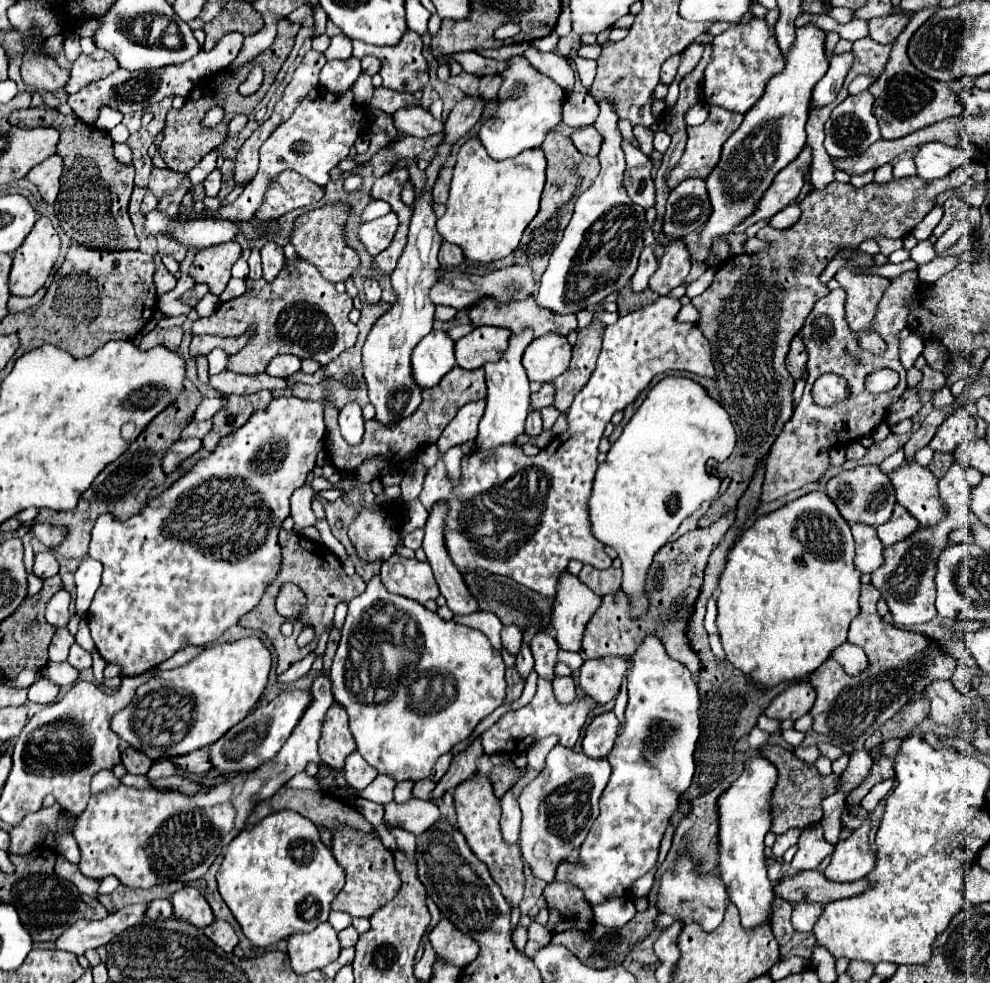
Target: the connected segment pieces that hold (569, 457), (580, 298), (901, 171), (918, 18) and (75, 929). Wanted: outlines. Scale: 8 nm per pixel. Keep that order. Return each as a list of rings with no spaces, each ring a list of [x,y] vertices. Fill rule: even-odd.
[[[662,296],[654,304],[642,310],[630,312],[618,318],[616,323],[604,328],[602,350],[598,356],[596,370],[592,378],[588,380],[588,384],[578,392],[578,396],[574,398],[566,414],[570,420],[568,432],[556,436],[536,456],[526,456],[518,444],[502,444],[500,448],[486,450],[486,452],[474,450],[470,456],[462,458],[462,474],[458,482],[450,480],[442,458],[430,468],[422,494],[418,498],[426,506],[428,512],[436,502],[440,500],[448,502],[444,546],[448,550],[452,564],[458,568],[458,572],[464,574],[464,572],[482,568],[490,574],[508,576],[514,582],[542,596],[554,596],[558,578],[566,570],[570,560],[580,560],[582,564],[590,564],[598,570],[612,566],[612,560],[604,552],[604,546],[598,540],[594,540],[594,536],[590,536],[590,522],[588,522],[588,512],[586,512],[586,498],[590,496],[594,474],[598,468],[598,462],[596,462],[598,444],[600,444],[606,424],[610,422],[614,412],[624,410],[628,404],[632,404],[656,374],[664,374],[670,370],[684,370],[684,372],[692,372],[692,374],[700,374],[700,376],[716,380],[710,344],[702,336],[696,324],[676,320],[680,306],[682,306],[680,300],[672,296]],[[508,502],[512,502],[514,510],[508,510]],[[480,516],[488,516],[492,520],[492,528],[496,534],[476,534],[478,530],[476,518]]]
[[[600,100],[600,116],[594,126],[604,138],[598,156],[602,170],[594,184],[576,200],[574,216],[566,226],[560,244],[552,250],[548,268],[540,278],[540,288],[534,294],[534,300],[540,308],[556,314],[578,314],[586,308],[594,312],[598,302],[602,302],[608,294],[622,290],[630,282],[644,248],[646,210],[636,206],[622,186],[622,136],[618,130],[618,116],[614,116],[614,108],[610,108],[606,100]]]
[[[904,158],[904,160],[894,162],[892,174],[894,174],[894,178],[906,178],[906,176],[914,176],[914,162],[912,162],[910,158]]]
[[[924,8],[914,14],[914,18],[910,20],[910,24],[902,32],[902,36],[894,42],[890,60],[886,62],[882,76],[872,84],[872,90],[868,88],[868,92],[874,96],[874,116],[878,118],[882,140],[896,140],[896,138],[912,134],[920,128],[926,128],[926,126],[932,126],[946,118],[954,118],[954,116],[962,114],[962,106],[958,104],[958,92],[962,92],[962,88],[972,86],[970,78],[960,78],[960,80],[952,80],[952,82],[930,80],[926,74],[922,74],[918,68],[912,66],[912,62],[906,54],[912,34],[934,12],[936,12],[936,8]]]
[[[132,904],[114,914],[108,914],[104,920],[78,920],[56,940],[56,948],[82,956],[88,948],[96,950],[108,944],[122,930],[138,926],[146,910],[148,904]]]

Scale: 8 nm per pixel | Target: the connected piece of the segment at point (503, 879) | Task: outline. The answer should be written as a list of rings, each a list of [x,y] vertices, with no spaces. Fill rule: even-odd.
[[[476,776],[472,780],[462,782],[454,792],[454,804],[456,804],[456,826],[458,826],[458,830],[464,834],[468,846],[478,856],[478,860],[482,860],[488,866],[490,876],[500,886],[502,896],[506,898],[510,908],[516,908],[522,900],[522,894],[524,894],[524,872],[522,872],[524,864],[522,864],[522,856],[518,852],[518,846],[508,846],[502,840],[502,832],[498,826],[500,802],[494,796],[490,778],[488,776]]]

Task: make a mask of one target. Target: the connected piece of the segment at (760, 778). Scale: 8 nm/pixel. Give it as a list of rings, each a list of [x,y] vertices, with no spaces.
[[[752,758],[742,776],[718,798],[720,812],[720,862],[718,872],[732,894],[732,904],[740,912],[744,930],[758,928],[772,918],[774,886],[764,868],[764,836],[770,830],[770,790],[778,778],[776,768],[766,758]]]

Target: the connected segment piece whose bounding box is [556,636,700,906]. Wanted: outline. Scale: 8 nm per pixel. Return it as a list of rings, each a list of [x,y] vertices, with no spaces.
[[[646,636],[632,654],[632,670],[628,674],[626,688],[626,724],[622,726],[614,750],[608,756],[608,762],[612,764],[612,776],[600,798],[600,816],[594,820],[586,842],[580,846],[580,858],[584,866],[580,868],[576,864],[560,864],[556,874],[556,880],[574,880],[574,884],[582,888],[586,900],[590,900],[590,906],[600,904],[608,896],[628,896],[632,882],[644,876],[656,864],[658,848],[670,816],[676,812],[678,798],[682,792],[686,792],[694,776],[694,750],[700,736],[700,696],[688,668],[666,654],[658,636]]]

